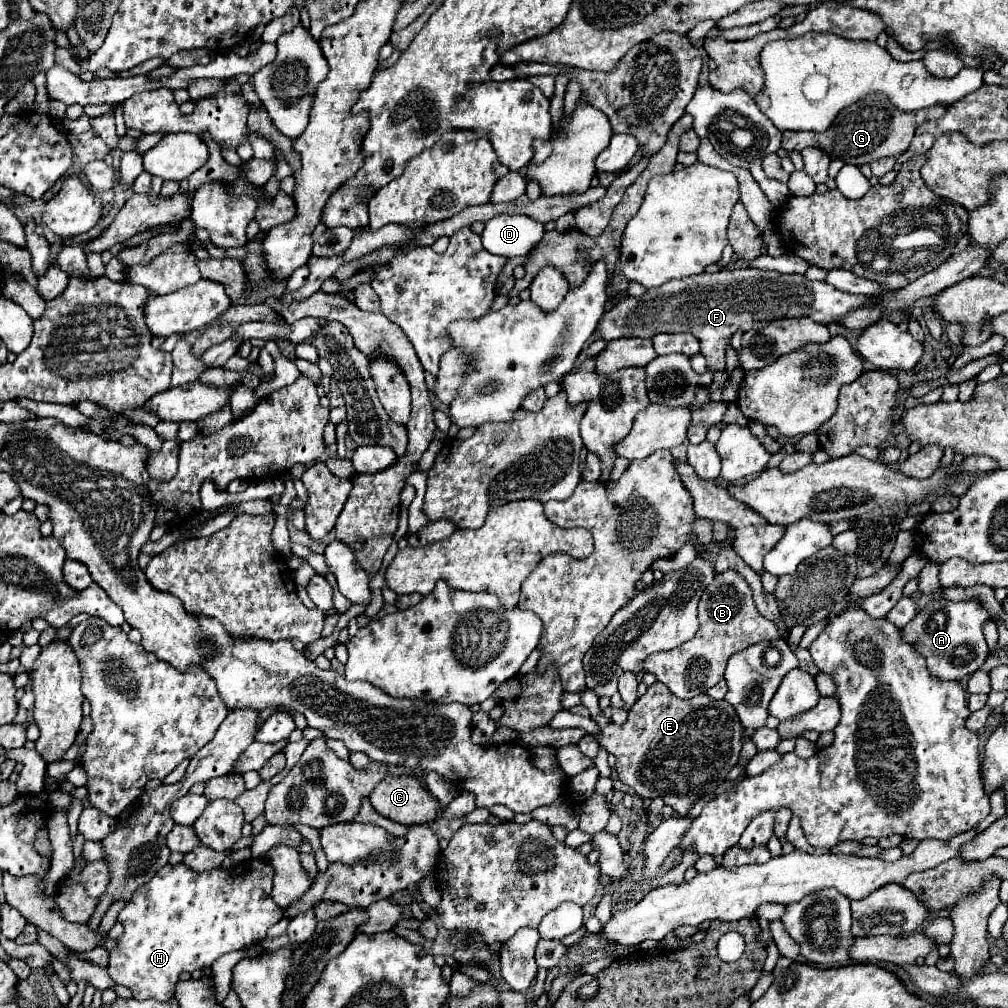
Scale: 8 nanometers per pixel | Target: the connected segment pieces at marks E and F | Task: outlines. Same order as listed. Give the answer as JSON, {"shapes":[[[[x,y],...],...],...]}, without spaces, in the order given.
{"shapes":[[[[662,682],[648,686],[646,694],[636,700],[628,712],[628,720],[620,726],[614,722],[606,724],[600,732],[600,744],[616,756],[618,778],[630,786],[640,798],[662,798],[678,814],[690,812],[692,804],[702,796],[710,794],[722,780],[728,778],[728,772],[738,764],[738,754],[742,748],[744,726],[740,724],[734,708],[724,700],[712,700],[706,694],[694,696],[692,700],[682,700],[674,696]]],[[[734,268],[714,274],[702,272],[696,276],[676,278],[664,282],[660,288],[648,288],[644,296],[626,296],[614,308],[604,312],[594,336],[600,340],[614,338],[652,338],[660,332],[690,332],[700,340],[700,354],[704,354],[710,370],[726,368],[726,344],[736,328],[748,330],[776,318],[810,316],[818,324],[834,324],[860,308],[876,308],[874,296],[848,294],[832,288],[826,282],[812,282],[800,274],[780,274],[758,268]]]]}

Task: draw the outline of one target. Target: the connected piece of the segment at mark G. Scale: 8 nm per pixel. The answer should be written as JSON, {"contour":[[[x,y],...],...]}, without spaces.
{"contour":[[[866,96],[866,100],[860,100],[860,102],[852,104],[850,108],[846,108],[844,112],[840,112],[840,116],[834,120],[834,124],[822,134],[784,132],[782,148],[798,150],[798,152],[802,152],[804,148],[820,148],[832,160],[842,158],[844,164],[862,166],[862,164],[870,164],[880,158],[900,156],[912,142],[912,136],[920,124],[938,120],[944,114],[946,114],[944,106],[936,106],[936,108],[928,108],[928,110],[924,108],[920,112],[900,112],[900,110],[892,108],[892,104],[888,104],[888,100],[884,100],[884,96]]]}

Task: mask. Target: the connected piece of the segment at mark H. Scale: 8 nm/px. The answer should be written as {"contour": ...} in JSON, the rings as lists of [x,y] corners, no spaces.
{"contour":[[[250,858],[232,868],[218,868],[202,874],[190,872],[184,864],[178,864],[176,868],[166,864],[148,884],[144,884],[144,888],[140,888],[140,892],[136,892],[132,904],[126,904],[118,914],[118,920],[124,924],[124,934],[118,940],[118,946],[110,952],[108,970],[112,980],[130,988],[138,1000],[170,1000],[182,970],[192,972],[208,968],[222,954],[242,950],[248,944],[262,942],[266,938],[266,930],[284,916],[282,908],[272,902],[270,890],[272,866],[262,858]]]}

